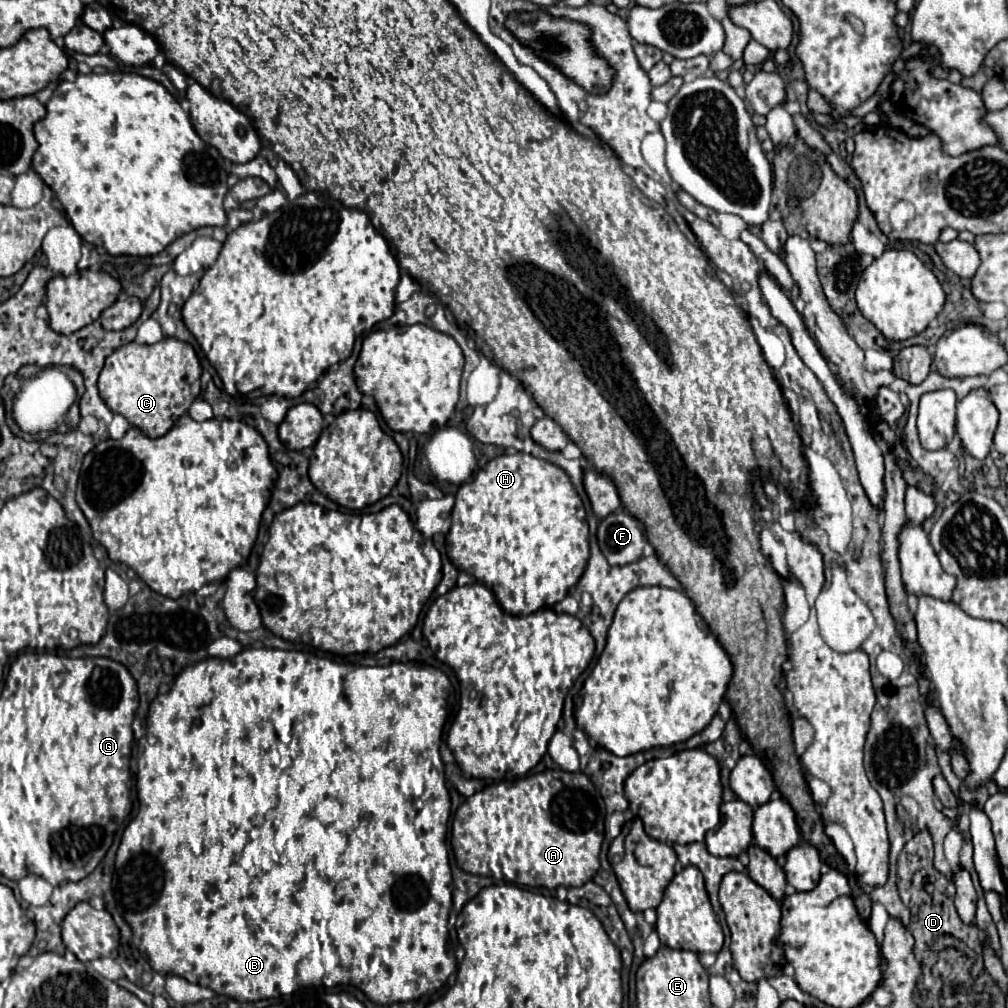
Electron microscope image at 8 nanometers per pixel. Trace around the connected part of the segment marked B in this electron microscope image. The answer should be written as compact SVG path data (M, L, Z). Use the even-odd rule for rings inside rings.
M243 649L237 655L229 659L209 657L205 661L199 661L197 665L185 667L183 673L175 679L171 691L167 695L157 695L153 699L153 705L149 707L148 716L145 721L145 737L139 739L139 771L137 771L137 795L139 795L139 813L131 823L125 827L117 861L115 861L115 875L113 875L113 891L115 897L125 907L125 921L133 929L133 943L141 953L147 953L151 967L157 973L163 975L179 975L189 982L197 982L199 985L205 983L205 977L209 979L209 987L215 993L233 997L235 1001L247 1003L247 1001L261 1001L271 999L279 995L289 995L301 987L327 987L333 989L337 985L357 985L373 1003L379 1005L391 1005L399 1001L411 1001L419 999L425 993L433 993L445 985L449 975L457 969L455 955L449 947L449 911L451 911L451 867L449 867L447 849L447 823L451 815L451 799L445 785L444 765L455 762L455 757L446 742L441 744L441 733L443 725L451 713L453 707L453 687L447 675L441 669L423 665L423 663L391 663L387 667L363 666L351 663L338 663L323 659L323 657L307 657L301 651L283 651L283 649ZM393 701L401 701L401 705L393 705Z

